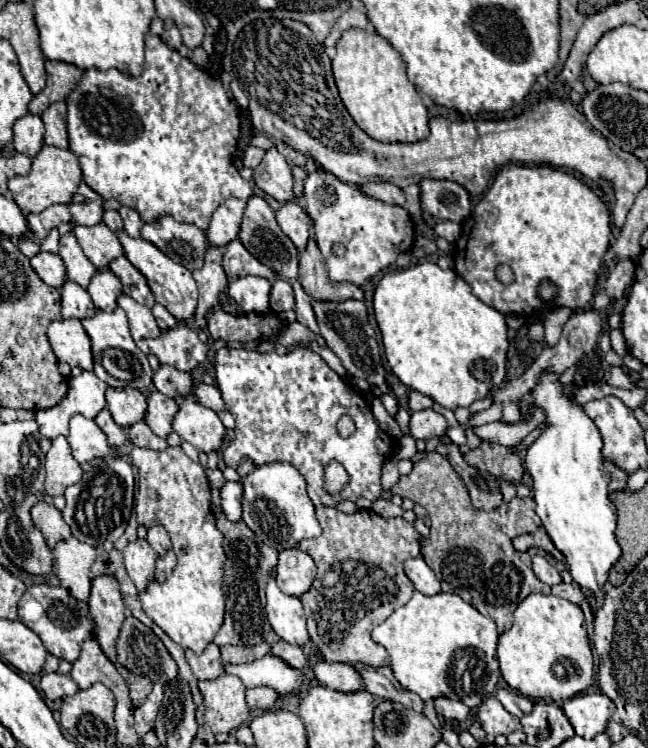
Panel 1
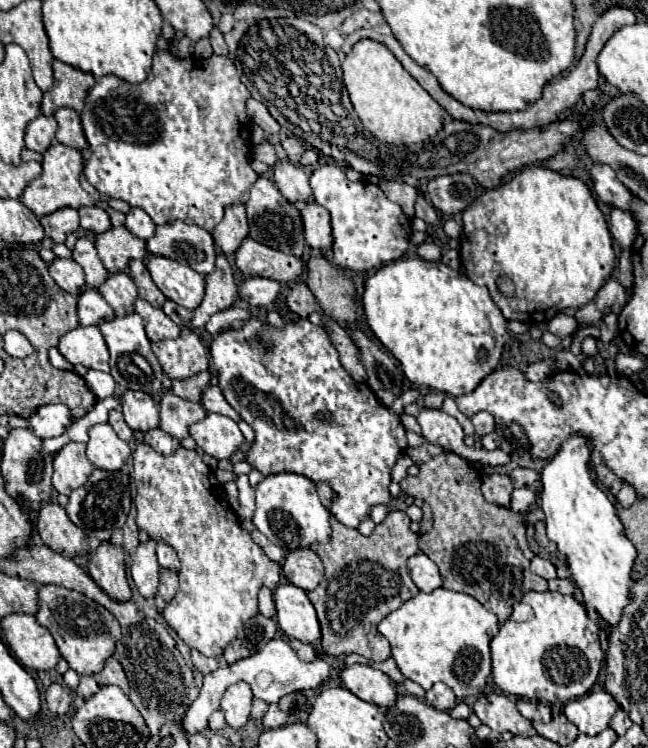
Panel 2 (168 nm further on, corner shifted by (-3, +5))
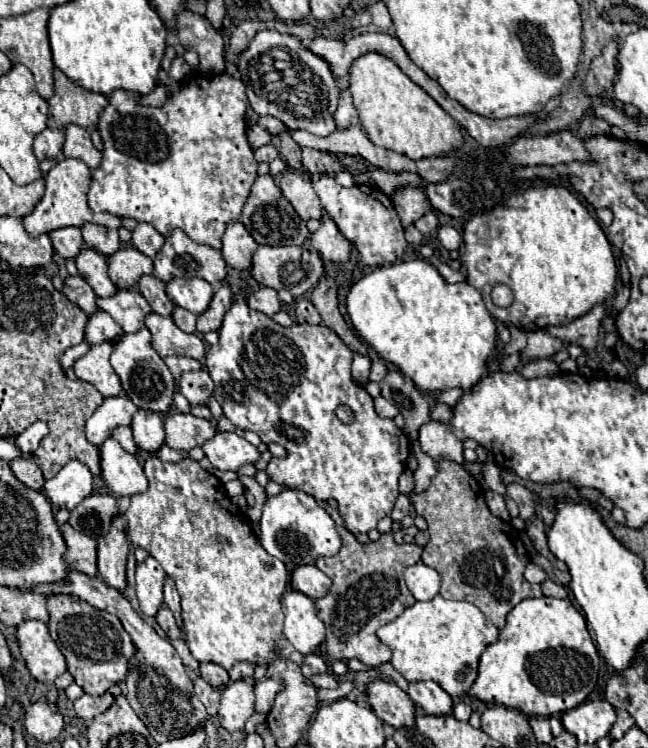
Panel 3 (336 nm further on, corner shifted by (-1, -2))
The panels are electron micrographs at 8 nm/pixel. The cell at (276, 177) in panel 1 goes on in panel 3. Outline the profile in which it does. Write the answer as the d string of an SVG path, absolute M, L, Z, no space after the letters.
M285 172L279 180L279 188L281 188L283 196L287 198L287 202L295 208L295 212L303 220L309 220L309 218L319 220L323 216L319 196L311 188L311 182L305 180L303 176L299 176L295 172Z

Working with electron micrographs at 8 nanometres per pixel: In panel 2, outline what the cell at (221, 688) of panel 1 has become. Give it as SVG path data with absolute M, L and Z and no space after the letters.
M245 681L231 685L221 699L221 711L225 713L227 725L231 725L233 729L243 727L249 721L251 701L253 701L253 693Z

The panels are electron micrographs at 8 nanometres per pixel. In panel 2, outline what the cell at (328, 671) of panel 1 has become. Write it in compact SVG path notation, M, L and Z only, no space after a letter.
M353 665L341 671L343 685L355 693L359 699L367 703L375 703L379 707L393 707L397 703L395 683L379 669L371 665Z

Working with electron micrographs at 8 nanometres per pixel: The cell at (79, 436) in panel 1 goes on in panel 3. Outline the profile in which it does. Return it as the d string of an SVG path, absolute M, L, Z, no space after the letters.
M107 438L99 446L101 478L105 486L117 496L133 496L147 490L147 478L137 458L121 448L115 438Z

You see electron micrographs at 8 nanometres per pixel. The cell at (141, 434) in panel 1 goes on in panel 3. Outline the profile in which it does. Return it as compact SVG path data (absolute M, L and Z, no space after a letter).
M163 444L155 454L157 454L157 458L161 458L163 462L179 462L179 460L183 460L183 458L187 456L185 450L173 450L173 448L169 448L167 444Z

